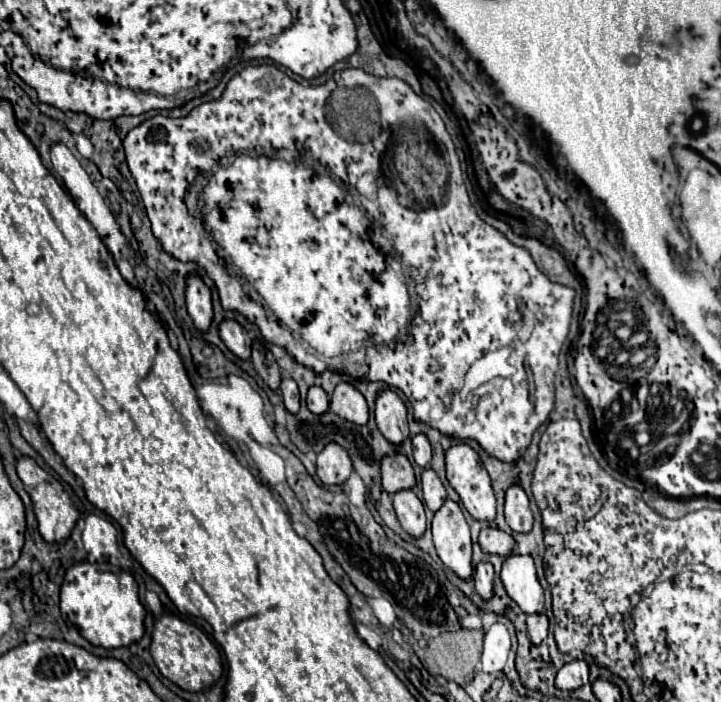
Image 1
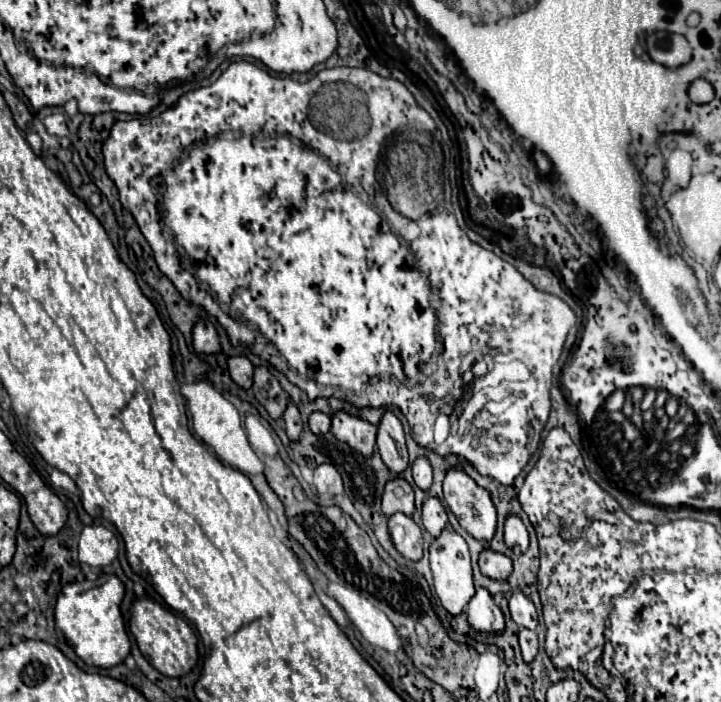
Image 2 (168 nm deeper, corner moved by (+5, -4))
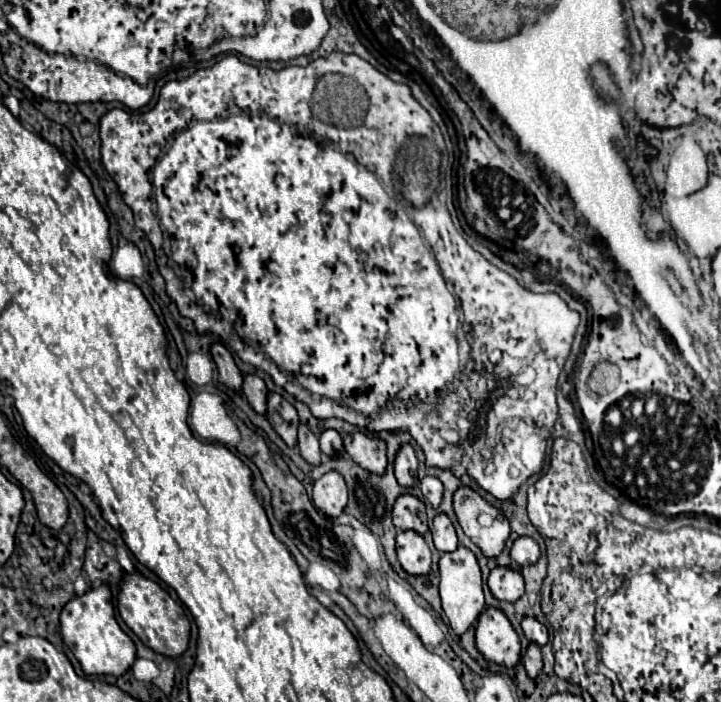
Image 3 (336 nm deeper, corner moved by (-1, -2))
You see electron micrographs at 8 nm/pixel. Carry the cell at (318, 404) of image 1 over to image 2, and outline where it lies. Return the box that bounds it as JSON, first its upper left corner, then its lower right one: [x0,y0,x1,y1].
[309,412,331,434]

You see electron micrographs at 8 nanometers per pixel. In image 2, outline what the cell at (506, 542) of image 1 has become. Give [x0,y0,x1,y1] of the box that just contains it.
[479,548,511,580]

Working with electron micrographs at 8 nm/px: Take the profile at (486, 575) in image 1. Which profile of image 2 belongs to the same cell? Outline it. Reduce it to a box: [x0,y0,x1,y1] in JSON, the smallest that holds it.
[467,588,503,632]

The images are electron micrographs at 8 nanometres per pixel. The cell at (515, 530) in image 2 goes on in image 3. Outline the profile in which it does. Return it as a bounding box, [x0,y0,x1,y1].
[511,538,541,566]

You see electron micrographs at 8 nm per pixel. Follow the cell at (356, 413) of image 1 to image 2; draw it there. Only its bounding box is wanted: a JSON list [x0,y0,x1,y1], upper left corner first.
[331,410,377,456]

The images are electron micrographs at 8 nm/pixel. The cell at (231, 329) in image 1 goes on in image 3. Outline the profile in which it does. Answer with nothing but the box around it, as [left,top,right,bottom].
[243,376,267,416]

